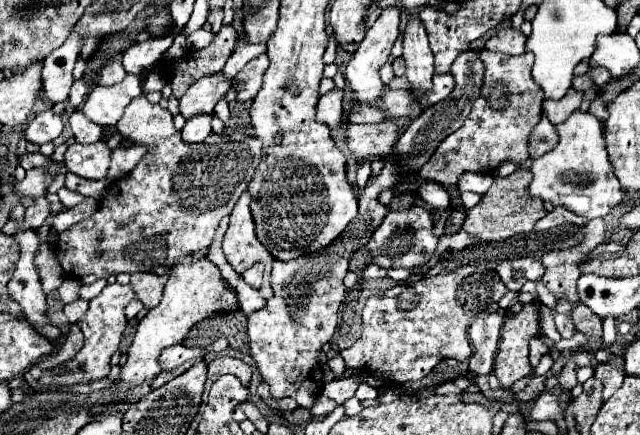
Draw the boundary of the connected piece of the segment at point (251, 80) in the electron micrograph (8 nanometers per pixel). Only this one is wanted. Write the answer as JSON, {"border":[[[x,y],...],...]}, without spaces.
{"border":[[[259,55],[251,59],[233,79],[233,89],[237,91],[237,101],[245,103],[253,99],[259,93],[259,87],[263,85],[263,71],[269,67],[267,55]]]}

